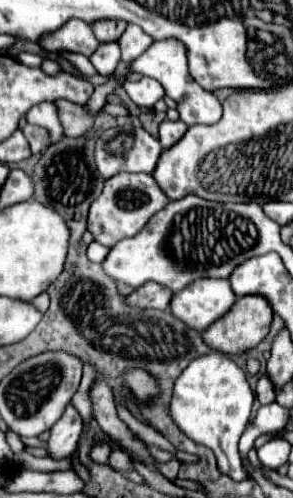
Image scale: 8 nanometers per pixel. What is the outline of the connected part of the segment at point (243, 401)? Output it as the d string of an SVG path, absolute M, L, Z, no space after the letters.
M213 352L193 360L193 364L189 364L189 368L185 368L185 372L175 380L171 416L191 440L213 450L221 474L227 474L229 478L241 482L247 480L247 472L241 466L238 442L241 432L249 424L251 406L253 392L249 388L245 372L229 356Z

